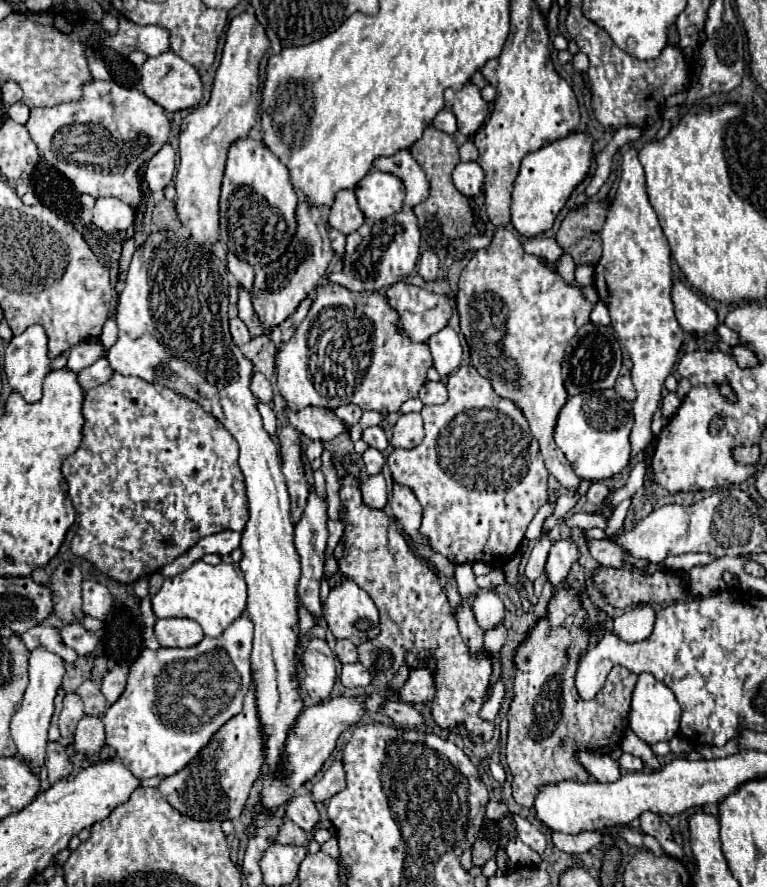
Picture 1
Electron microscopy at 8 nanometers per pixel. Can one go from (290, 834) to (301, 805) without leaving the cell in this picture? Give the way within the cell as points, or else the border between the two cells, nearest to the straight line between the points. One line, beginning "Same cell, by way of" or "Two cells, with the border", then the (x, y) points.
Two cells, with the border (286, 818), (292, 820), (292, 822), (295, 822), (298, 826), (300, 826), (300, 828), (302, 828), (302, 830), (305, 830), (308, 834), (310, 834)

